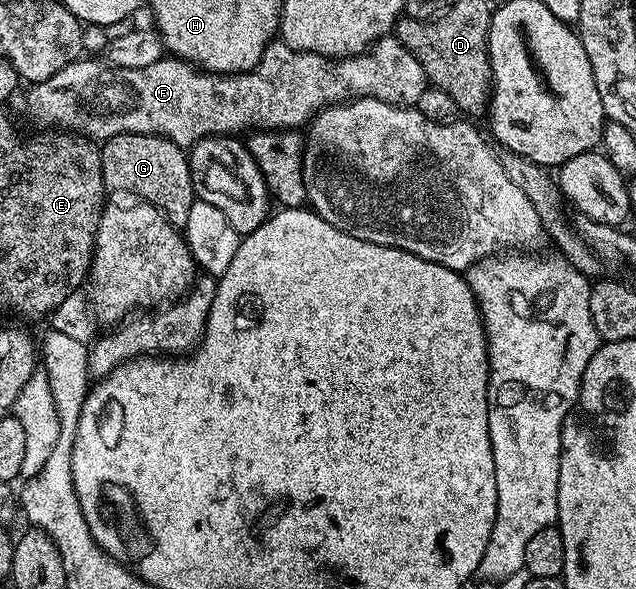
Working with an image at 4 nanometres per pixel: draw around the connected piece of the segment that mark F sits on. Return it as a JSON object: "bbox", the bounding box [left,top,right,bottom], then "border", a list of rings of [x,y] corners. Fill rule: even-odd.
{"bbox":[25,36,427,148],"border":[[[395,36],[381,38],[378,42],[373,43],[368,50],[364,50],[361,54],[356,54],[350,58],[328,58],[327,56],[319,56],[318,54],[291,48],[286,42],[274,40],[269,43],[269,46],[263,52],[263,56],[259,60],[259,64],[256,68],[243,72],[242,74],[211,74],[208,70],[194,66],[192,62],[184,62],[182,58],[176,56],[163,57],[155,64],[147,64],[147,68],[119,68],[118,66],[110,65],[109,62],[105,60],[96,62],[93,58],[96,57],[82,57],[76,62],[67,64],[67,68],[55,72],[55,76],[51,76],[46,82],[34,82],[28,87],[29,91],[25,94],[25,106],[29,109],[30,116],[33,117],[39,125],[49,126],[45,128],[57,127],[62,131],[72,132],[94,140],[114,138],[120,134],[158,134],[167,140],[171,140],[176,146],[190,148],[204,138],[213,135],[241,136],[246,132],[256,132],[259,130],[297,130],[312,122],[313,119],[316,118],[317,113],[325,109],[326,106],[335,106],[338,102],[352,102],[354,98],[374,98],[375,100],[383,100],[392,106],[407,106],[413,108],[416,107],[419,96],[423,96],[427,85],[427,79],[423,72],[423,64],[419,64],[419,60],[415,60],[415,56],[411,56],[411,52],[407,52],[405,45]]]}

